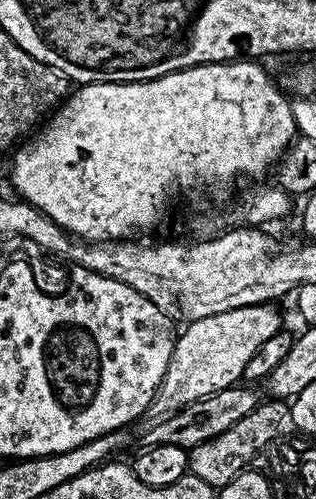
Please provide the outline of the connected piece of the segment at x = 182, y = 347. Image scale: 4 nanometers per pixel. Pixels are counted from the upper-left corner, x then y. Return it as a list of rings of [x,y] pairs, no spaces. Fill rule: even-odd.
[[[274,303],[250,304],[186,325],[175,337],[169,370],[165,370],[165,378],[161,378],[161,386],[146,410],[146,419],[151,422],[164,420],[209,394],[236,387],[243,380],[249,358],[253,358],[253,354],[261,350],[261,345],[284,327],[275,308],[278,307]]]

